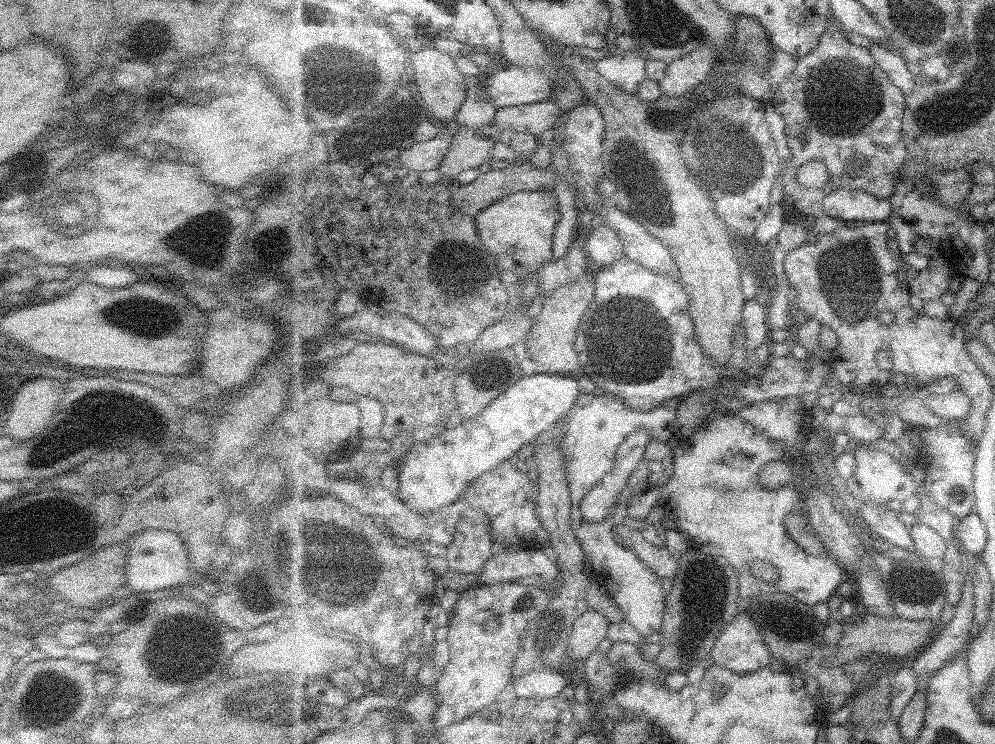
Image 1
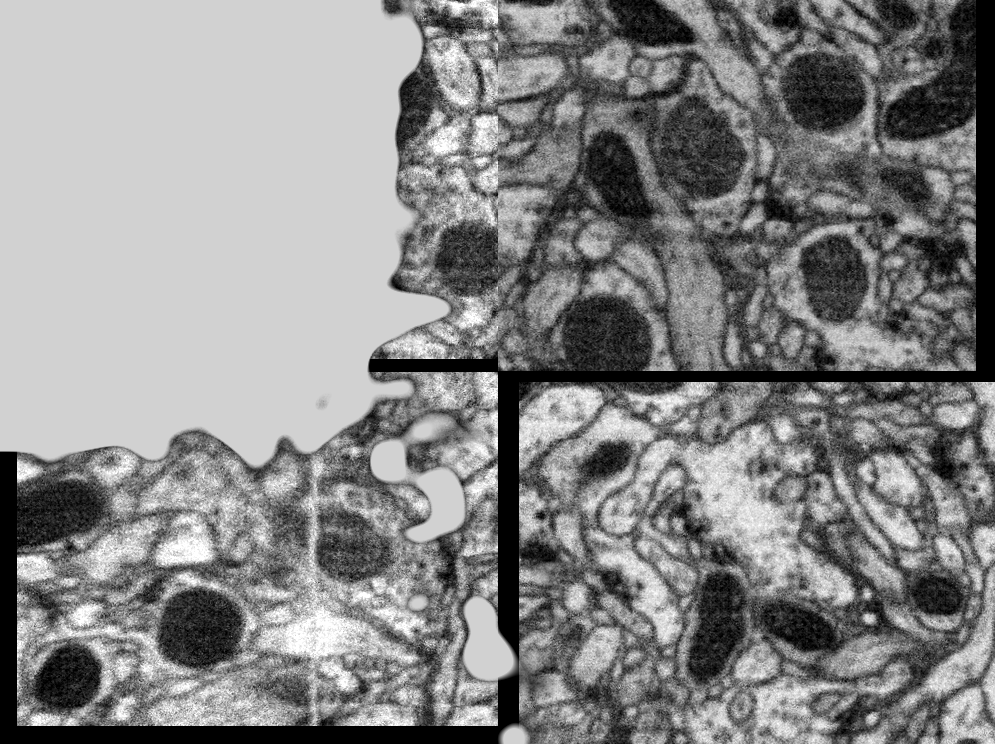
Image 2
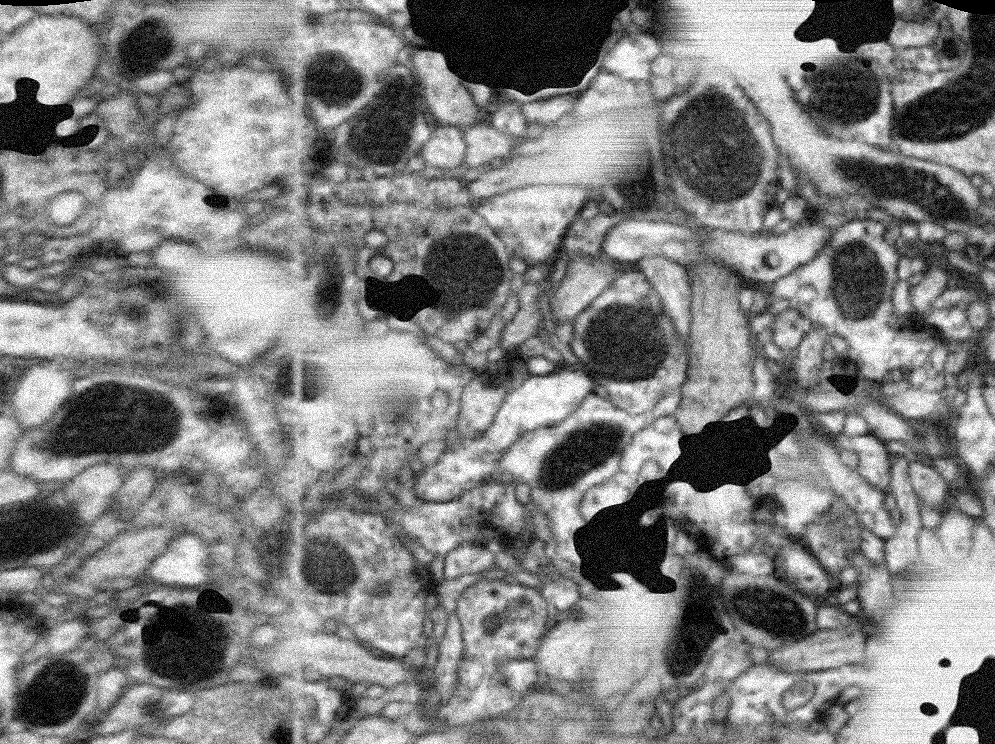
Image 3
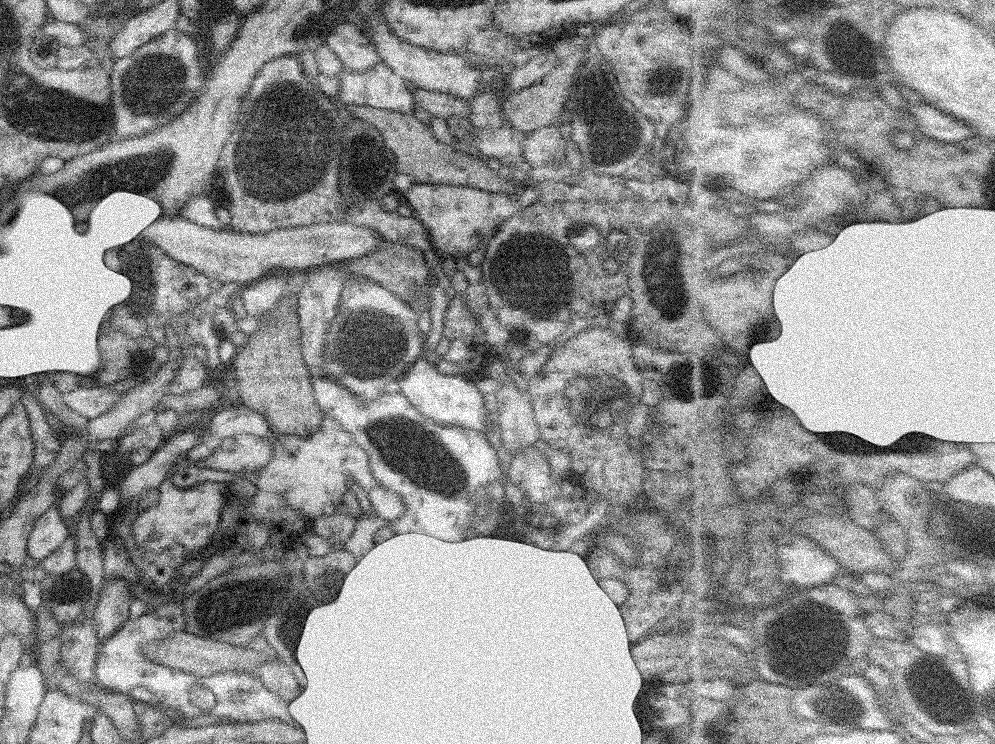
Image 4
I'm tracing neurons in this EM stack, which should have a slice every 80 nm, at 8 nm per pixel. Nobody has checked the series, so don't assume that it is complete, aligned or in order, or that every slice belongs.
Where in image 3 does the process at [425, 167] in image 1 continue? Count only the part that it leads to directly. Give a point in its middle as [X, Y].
[448, 149]

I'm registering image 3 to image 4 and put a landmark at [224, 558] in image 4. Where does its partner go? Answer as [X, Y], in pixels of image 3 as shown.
[770, 558]

